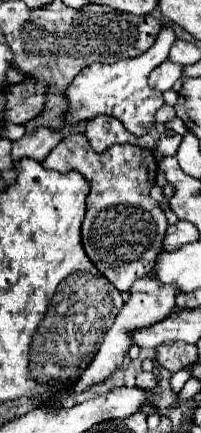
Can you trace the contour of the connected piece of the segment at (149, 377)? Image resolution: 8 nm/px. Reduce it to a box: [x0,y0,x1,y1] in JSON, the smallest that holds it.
[136,372,158,390]

